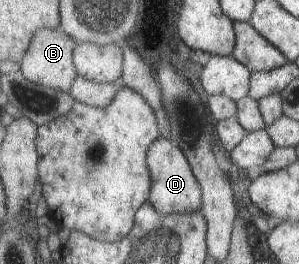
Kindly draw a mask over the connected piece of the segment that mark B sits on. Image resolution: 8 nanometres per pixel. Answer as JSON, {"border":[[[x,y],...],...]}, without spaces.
{"border":[[[63,28],[40,30],[34,39],[31,51],[26,55],[24,62],[20,63],[22,71],[34,83],[70,91],[76,79],[81,76],[75,61],[75,52],[79,45],[79,41],[68,35],[68,31]]]}

